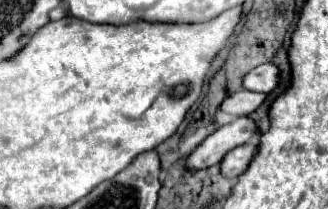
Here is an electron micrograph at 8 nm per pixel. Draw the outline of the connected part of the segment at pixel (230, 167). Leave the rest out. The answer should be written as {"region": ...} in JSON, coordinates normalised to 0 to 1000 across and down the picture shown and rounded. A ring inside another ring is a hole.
{"region":[[[750,684],[750,694],[738,694],[738,703],[707,713],[707,722],[683,751],[683,770],[671,780],[683,847],[713,856],[713,847],[726,847],[732,828],[744,828],[744,799],[762,789],[762,770],[768,770],[774,742],[780,742],[780,684]]]}

